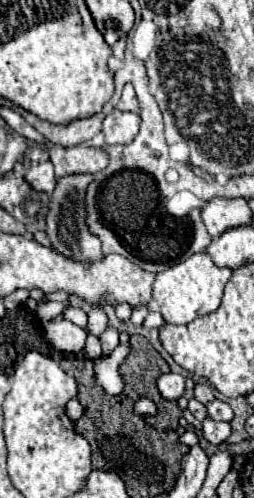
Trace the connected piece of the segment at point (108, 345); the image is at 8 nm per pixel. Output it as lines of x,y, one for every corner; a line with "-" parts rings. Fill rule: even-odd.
107,328
99,340
101,340
103,354
111,354
119,344
119,332
115,328

